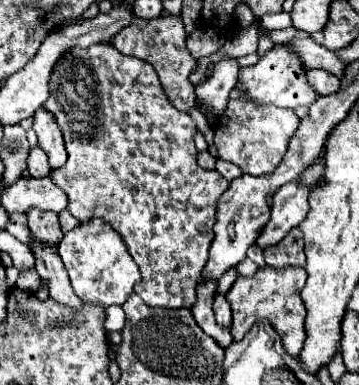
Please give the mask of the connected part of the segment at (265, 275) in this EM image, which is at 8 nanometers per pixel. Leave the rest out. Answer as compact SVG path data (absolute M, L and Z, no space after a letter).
M282 267L282 269L258 269L252 277L238 277L232 289L226 293L228 303L232 305L234 313L234 325L232 325L232 337L234 341L244 339L244 335L262 319L268 319L276 331L282 335L282 341L286 345L286 351L296 357L296 353L302 351L306 341L306 305L300 297L302 287L306 285L308 273L300 267Z

